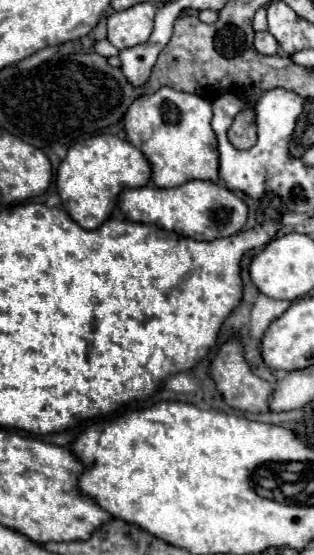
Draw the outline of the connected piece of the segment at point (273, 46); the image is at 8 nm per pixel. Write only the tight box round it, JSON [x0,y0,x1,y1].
[254,31,278,55]

